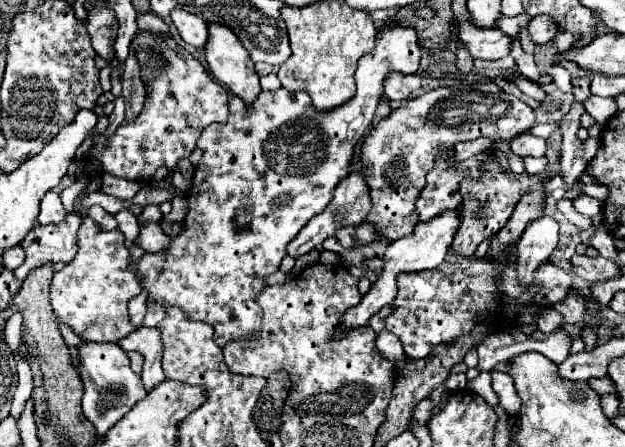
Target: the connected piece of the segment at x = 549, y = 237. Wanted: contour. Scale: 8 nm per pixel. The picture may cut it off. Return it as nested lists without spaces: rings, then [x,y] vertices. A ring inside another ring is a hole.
[[[540,217],[524,229],[518,241],[518,281],[528,285],[534,281],[532,271],[546,263],[552,249],[558,243],[558,221],[552,217]]]

